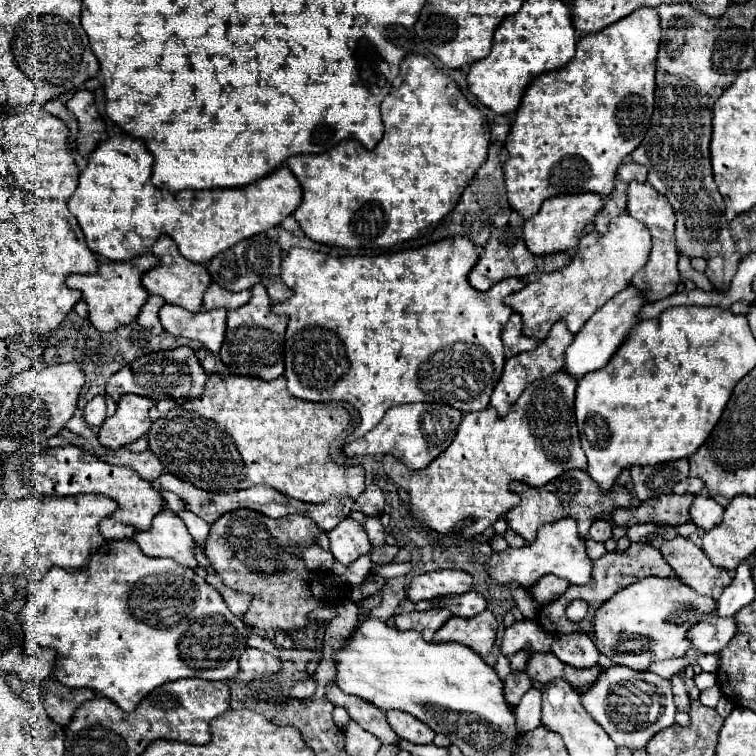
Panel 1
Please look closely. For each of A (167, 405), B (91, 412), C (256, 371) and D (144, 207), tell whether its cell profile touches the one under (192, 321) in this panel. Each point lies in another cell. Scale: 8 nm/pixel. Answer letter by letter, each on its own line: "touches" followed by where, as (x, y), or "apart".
A: apart
B: apart
C: touches (225, 332)
D: apart

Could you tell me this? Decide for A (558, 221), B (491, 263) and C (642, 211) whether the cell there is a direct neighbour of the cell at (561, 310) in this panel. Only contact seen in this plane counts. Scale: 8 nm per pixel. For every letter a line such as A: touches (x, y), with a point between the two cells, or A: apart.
A: touches (578, 242)
B: touches (551, 271)
C: touches (650, 246)

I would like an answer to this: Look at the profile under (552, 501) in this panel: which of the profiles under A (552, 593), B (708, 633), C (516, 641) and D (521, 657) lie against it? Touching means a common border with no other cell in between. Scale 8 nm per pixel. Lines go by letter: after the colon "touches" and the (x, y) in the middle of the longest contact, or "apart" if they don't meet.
A: apart
B: apart
C: apart
D: apart

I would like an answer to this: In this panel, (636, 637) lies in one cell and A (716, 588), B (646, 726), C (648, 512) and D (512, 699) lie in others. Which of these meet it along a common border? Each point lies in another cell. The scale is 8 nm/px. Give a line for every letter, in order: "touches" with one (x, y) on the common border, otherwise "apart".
A: touches (693, 589)
B: touches (632, 669)
C: apart
D: apart

